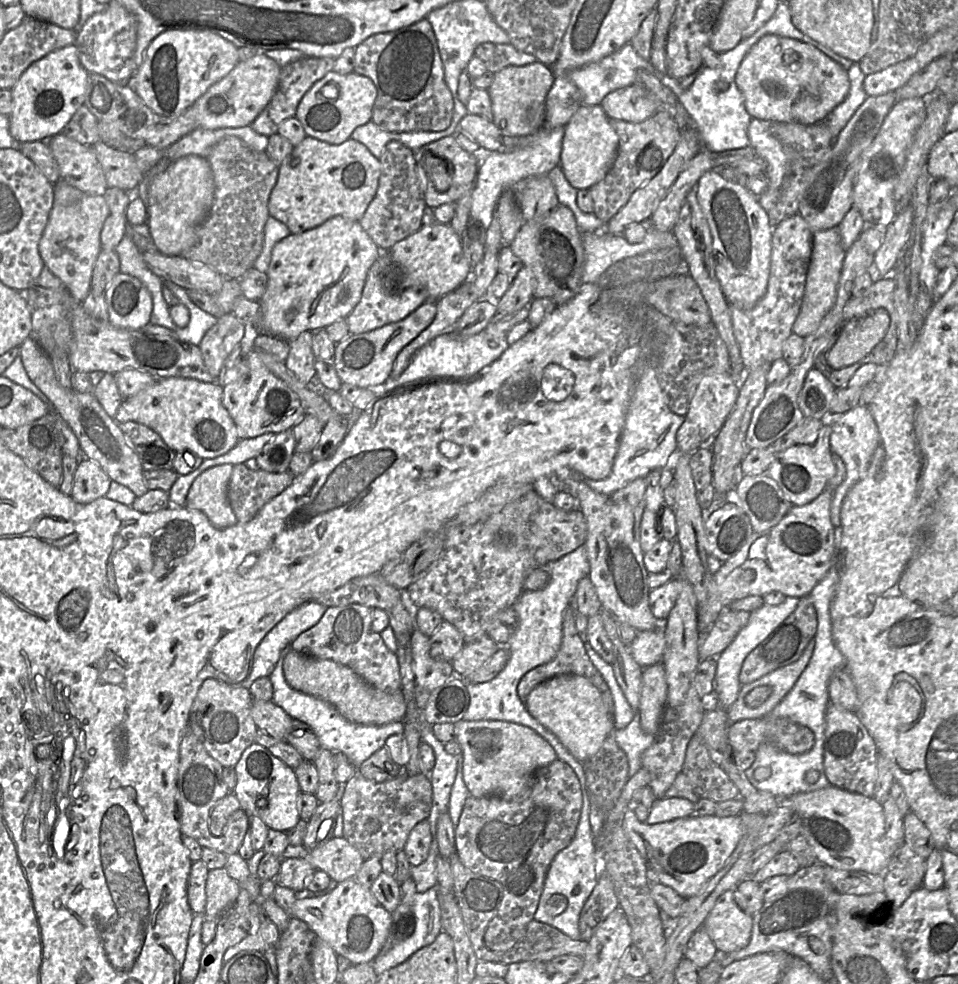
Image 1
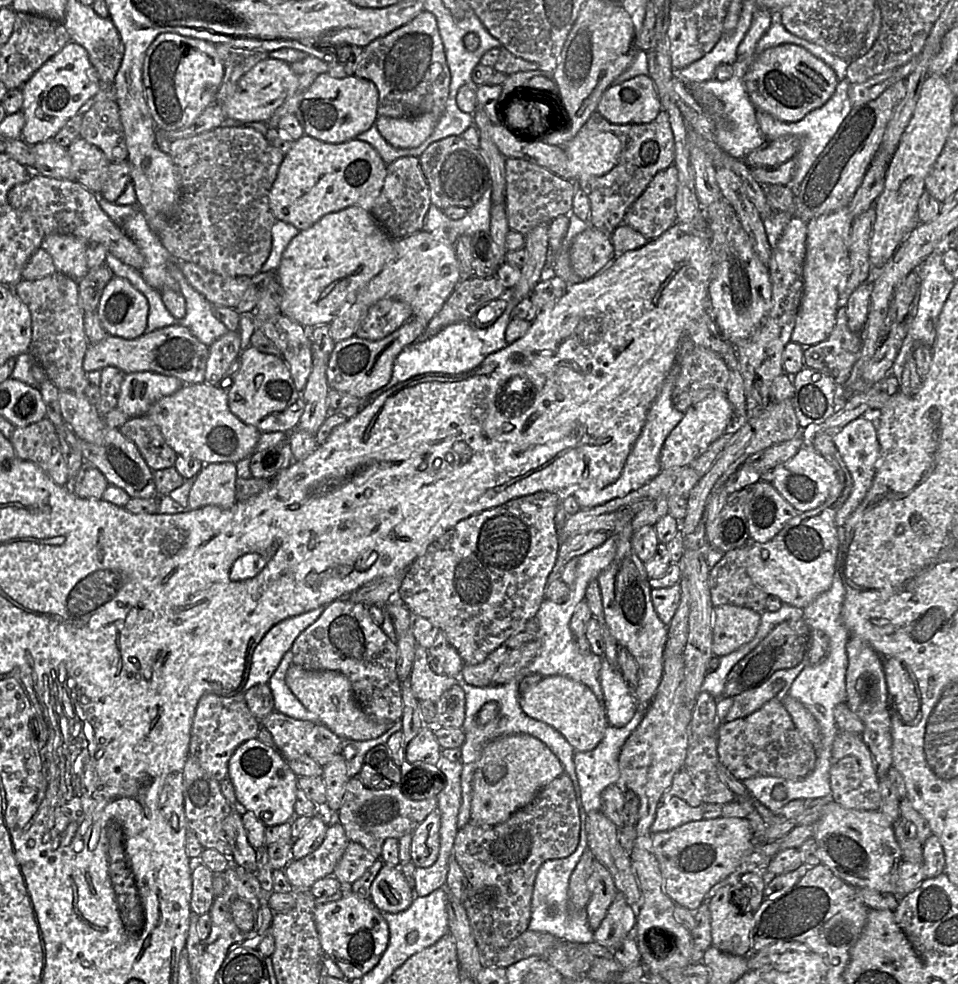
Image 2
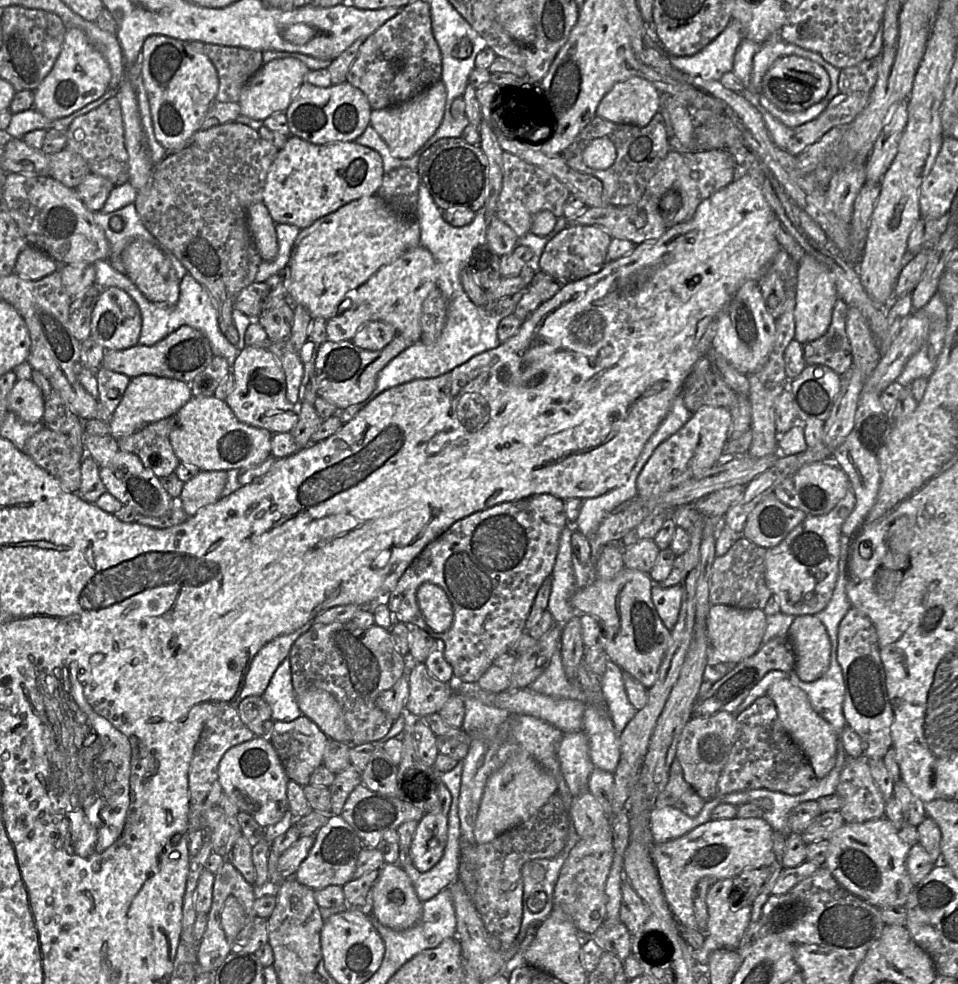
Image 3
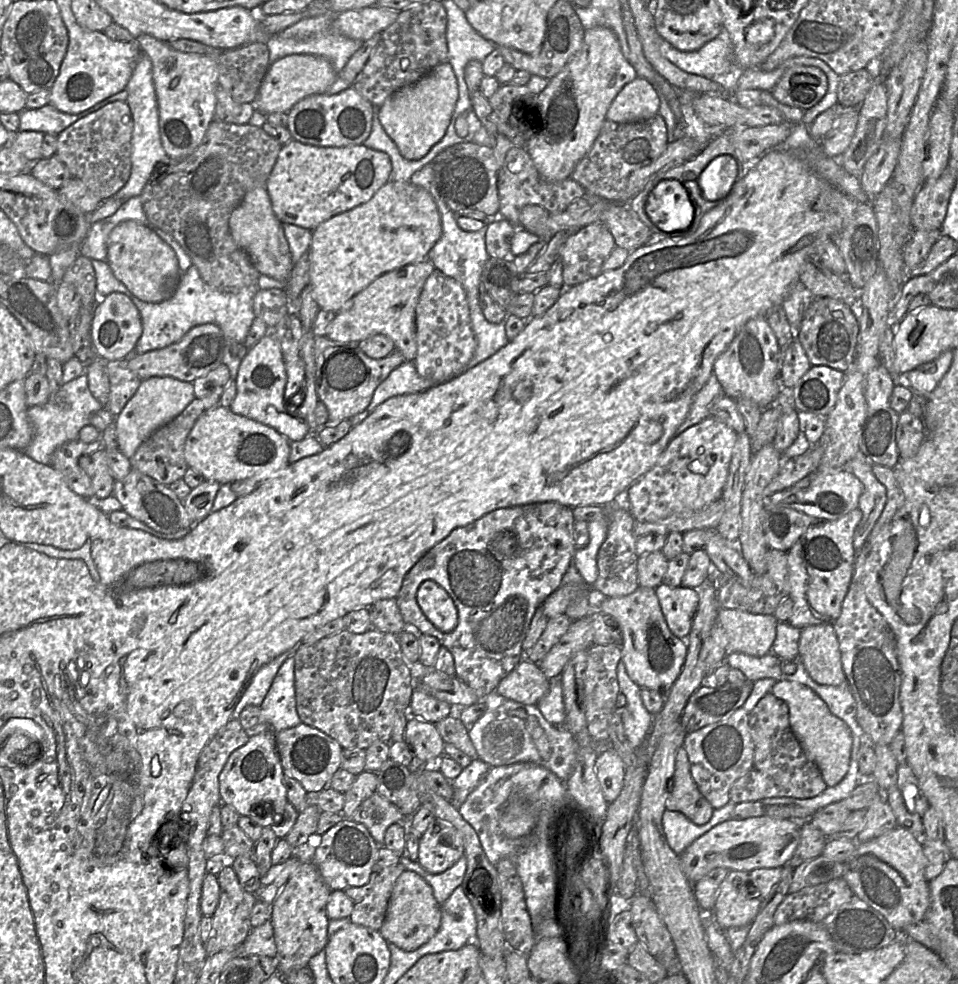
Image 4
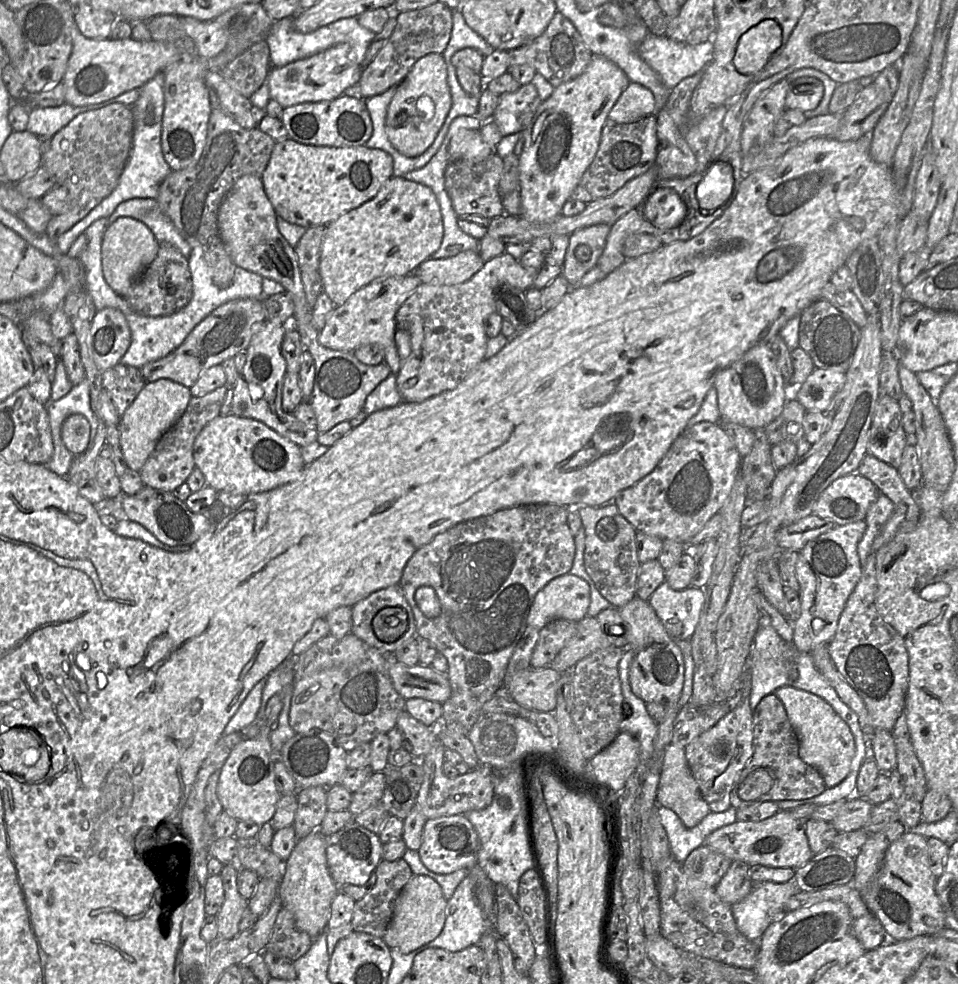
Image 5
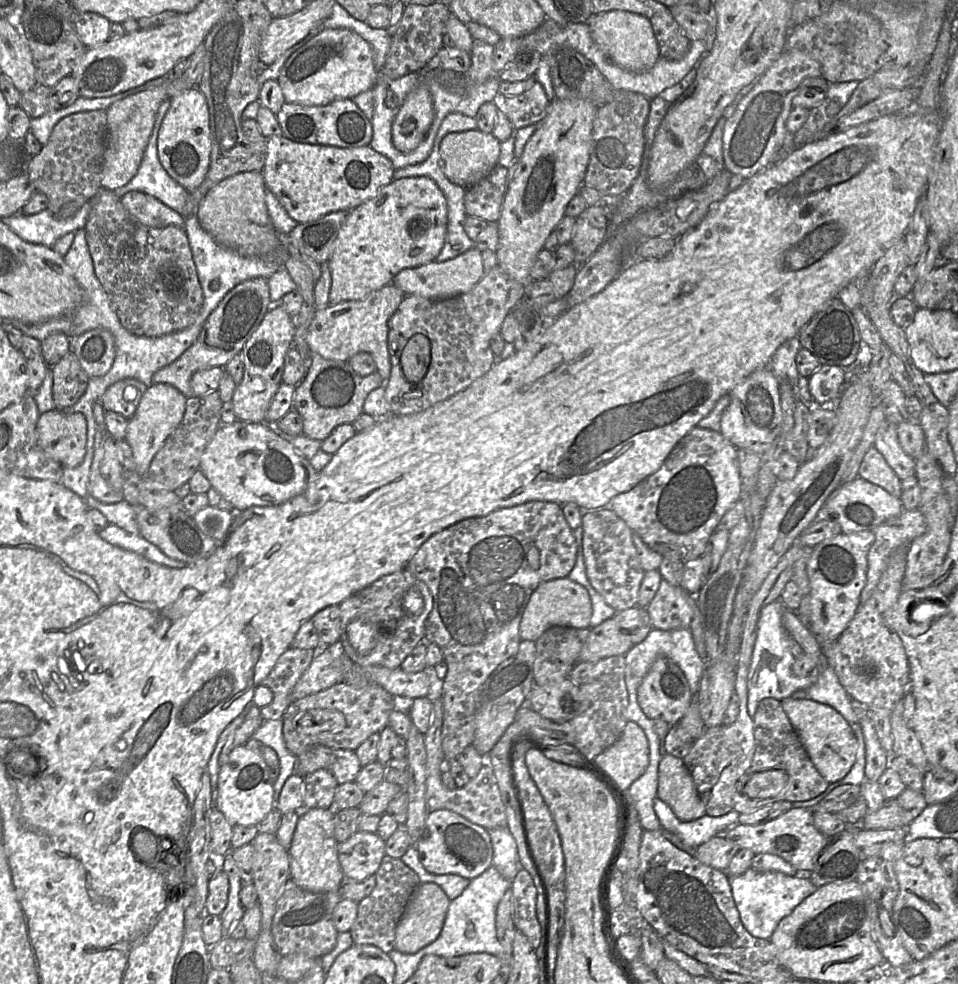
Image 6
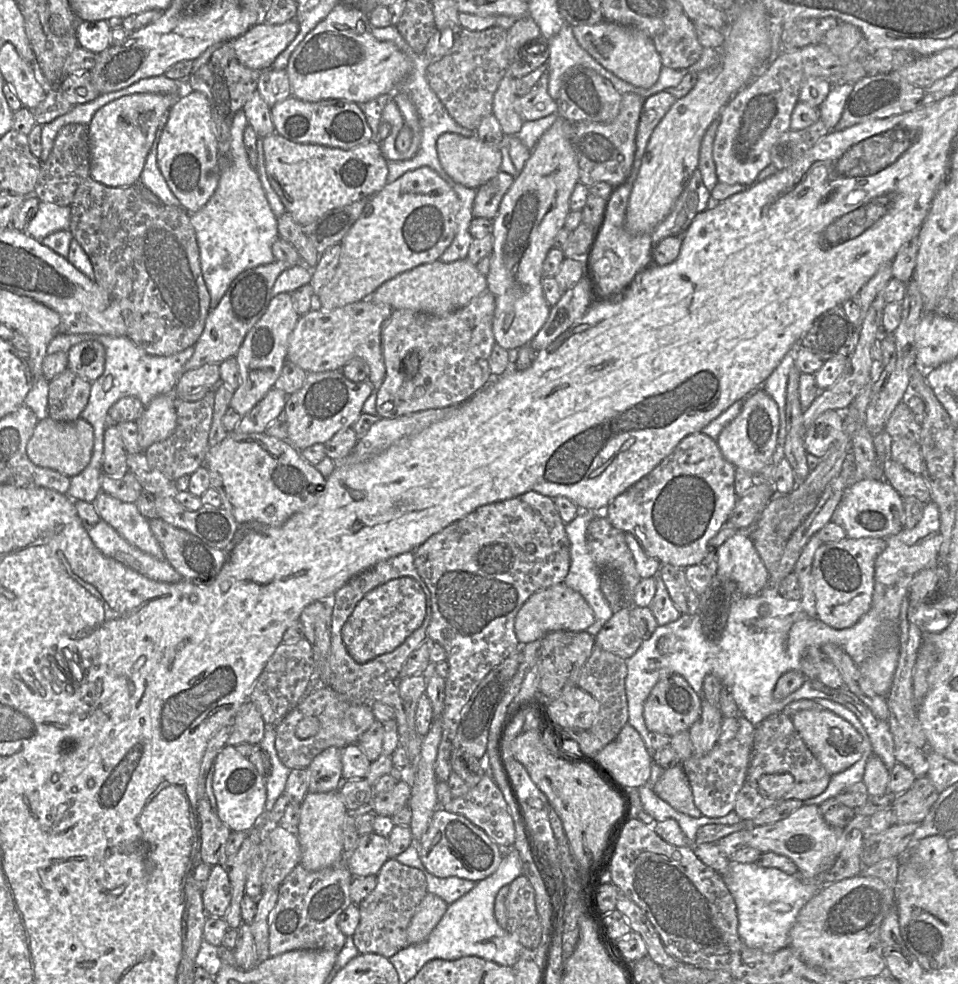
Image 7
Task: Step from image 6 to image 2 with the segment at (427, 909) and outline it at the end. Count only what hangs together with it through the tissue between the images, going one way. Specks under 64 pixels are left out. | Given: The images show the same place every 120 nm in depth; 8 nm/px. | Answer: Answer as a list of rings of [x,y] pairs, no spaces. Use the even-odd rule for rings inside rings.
[[[383,864],[370,889],[370,900],[380,912],[402,912],[414,898],[414,890],[408,885],[400,867]]]

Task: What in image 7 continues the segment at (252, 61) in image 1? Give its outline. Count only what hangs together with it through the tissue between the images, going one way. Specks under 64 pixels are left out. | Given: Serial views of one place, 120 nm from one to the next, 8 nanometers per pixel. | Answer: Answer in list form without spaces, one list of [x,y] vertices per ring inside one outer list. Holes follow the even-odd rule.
[[[342,2],[337,3],[330,13],[320,21],[314,29],[312,29],[304,40],[299,44],[299,46],[291,54],[288,65],[286,67],[286,72],[289,78],[291,87],[291,97],[295,97],[299,100],[305,102],[319,102],[323,100],[343,100],[347,102],[353,102],[356,104],[366,103],[380,95],[394,95],[399,93],[400,84],[409,76],[412,70],[411,60],[392,42],[389,41],[379,41],[371,33],[371,24],[369,22],[369,17],[366,13],[361,10],[348,6]]]

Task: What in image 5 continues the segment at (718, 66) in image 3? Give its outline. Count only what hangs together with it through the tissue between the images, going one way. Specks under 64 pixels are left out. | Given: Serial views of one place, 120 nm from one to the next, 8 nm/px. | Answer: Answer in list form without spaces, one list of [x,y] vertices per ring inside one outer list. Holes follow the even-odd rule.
[[[649,33],[637,47],[640,57],[661,77],[664,84],[673,89],[680,81],[698,72],[703,72],[713,57],[712,38],[699,44],[686,44],[666,36]]]

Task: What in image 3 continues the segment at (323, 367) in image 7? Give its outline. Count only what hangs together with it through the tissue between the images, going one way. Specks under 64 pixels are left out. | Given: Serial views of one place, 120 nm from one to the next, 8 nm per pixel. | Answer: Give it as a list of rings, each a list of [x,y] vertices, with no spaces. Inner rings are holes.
[[[420,245],[406,251],[390,264],[381,267],[356,289],[355,302],[349,310],[327,321],[328,340],[351,341],[366,323],[384,321],[394,326],[397,334],[403,335],[413,344],[421,341],[422,304],[430,291],[437,286],[437,279],[438,264],[425,247]]]

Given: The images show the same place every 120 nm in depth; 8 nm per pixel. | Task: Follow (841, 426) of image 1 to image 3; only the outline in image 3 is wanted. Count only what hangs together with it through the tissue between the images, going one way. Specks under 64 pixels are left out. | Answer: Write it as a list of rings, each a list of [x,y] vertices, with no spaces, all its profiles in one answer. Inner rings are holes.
[[[853,430],[847,436],[844,442],[834,451],[832,457],[834,463],[848,476],[850,489],[855,493],[855,507],[842,526],[842,534],[853,537],[876,502],[881,482],[880,464],[877,455],[864,447],[856,430]]]

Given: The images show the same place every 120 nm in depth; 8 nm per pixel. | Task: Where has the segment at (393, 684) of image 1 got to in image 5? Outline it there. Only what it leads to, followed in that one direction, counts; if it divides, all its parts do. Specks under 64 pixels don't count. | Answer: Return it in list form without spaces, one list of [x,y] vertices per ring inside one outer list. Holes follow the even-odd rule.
[[[352,633],[342,638],[328,635],[320,639],[296,657],[293,696],[289,713],[290,726],[295,733],[304,733],[312,729],[327,732],[346,752],[352,751],[362,743],[371,743],[378,734],[388,733],[396,726],[400,714],[405,710],[406,703],[406,700],[394,688],[389,674],[390,667],[396,662],[393,653],[371,647]],[[336,712],[344,712],[354,717],[356,728],[353,733],[341,735],[334,729],[332,716]]]

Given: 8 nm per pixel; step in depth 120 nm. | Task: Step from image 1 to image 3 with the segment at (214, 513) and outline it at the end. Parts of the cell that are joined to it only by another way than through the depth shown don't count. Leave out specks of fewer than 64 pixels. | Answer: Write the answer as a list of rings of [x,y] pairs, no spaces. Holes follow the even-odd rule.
[[[224,470],[200,471],[184,483],[180,498],[186,515],[191,517],[201,508],[220,500],[227,476],[227,471]]]

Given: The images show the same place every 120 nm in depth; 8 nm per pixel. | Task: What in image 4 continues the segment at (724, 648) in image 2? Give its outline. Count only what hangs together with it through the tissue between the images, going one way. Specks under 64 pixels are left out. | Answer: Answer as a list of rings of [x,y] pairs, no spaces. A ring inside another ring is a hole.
[[[720,608],[717,620],[727,637],[727,655],[741,652],[761,657],[771,652],[778,623],[774,614],[753,614]]]

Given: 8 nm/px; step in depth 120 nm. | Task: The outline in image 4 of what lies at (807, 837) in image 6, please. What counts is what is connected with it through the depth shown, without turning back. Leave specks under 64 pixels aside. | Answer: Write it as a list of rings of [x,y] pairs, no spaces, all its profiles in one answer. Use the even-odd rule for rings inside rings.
[[[765,815],[743,820],[726,820],[698,837],[679,855],[682,871],[693,888],[696,882],[715,868],[749,873],[758,868],[783,867],[794,861],[800,829],[801,827],[788,819]]]

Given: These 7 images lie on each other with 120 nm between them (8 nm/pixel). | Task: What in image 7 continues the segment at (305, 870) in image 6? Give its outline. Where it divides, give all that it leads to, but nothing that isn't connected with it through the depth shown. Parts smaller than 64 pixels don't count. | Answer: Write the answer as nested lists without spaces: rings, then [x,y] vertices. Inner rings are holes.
[[[339,790],[306,794],[300,804],[300,820],[296,828],[301,849],[300,864],[306,870],[318,871],[345,861],[343,824],[347,812]]]

